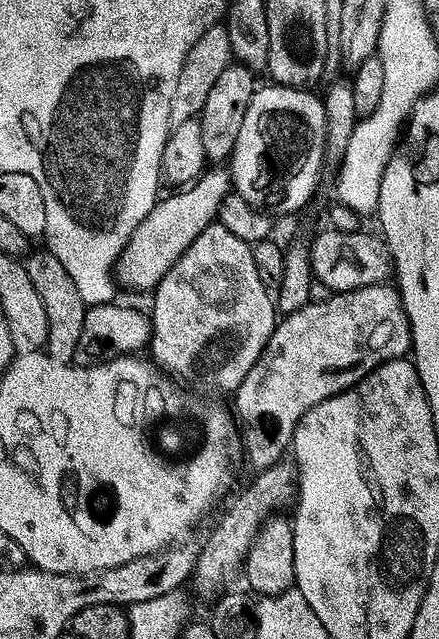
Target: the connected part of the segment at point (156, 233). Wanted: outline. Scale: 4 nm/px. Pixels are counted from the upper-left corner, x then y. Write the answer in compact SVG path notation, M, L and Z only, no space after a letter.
M213 166L201 173L192 184L184 190L177 190L174 196L158 199L157 205L147 214L147 218L135 230L121 251L115 265L115 280L125 288L138 288L148 293L156 288L157 283L165 277L167 270L175 266L175 262L209 224L217 220L217 211L225 197L230 195L231 181L229 170L225 166Z

